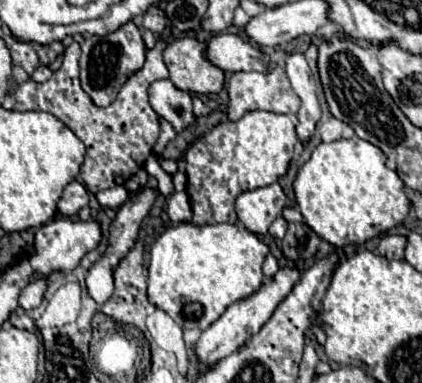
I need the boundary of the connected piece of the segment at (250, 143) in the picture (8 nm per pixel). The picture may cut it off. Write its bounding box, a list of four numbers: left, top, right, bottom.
[187,111,297,223]

